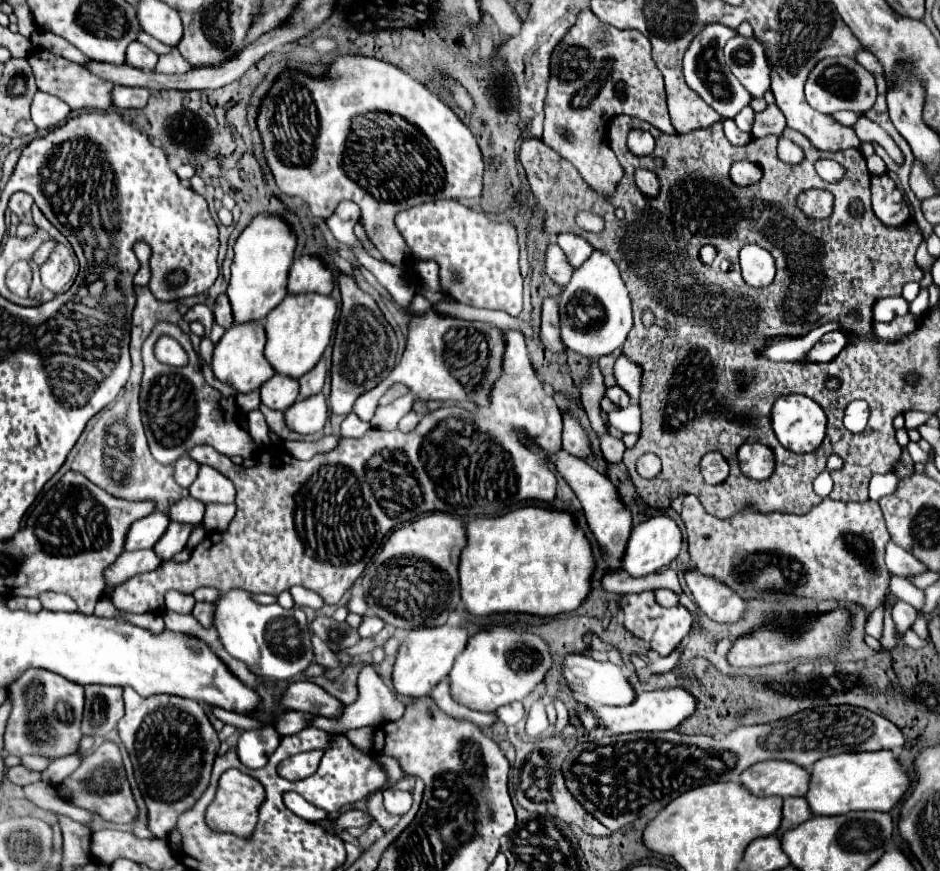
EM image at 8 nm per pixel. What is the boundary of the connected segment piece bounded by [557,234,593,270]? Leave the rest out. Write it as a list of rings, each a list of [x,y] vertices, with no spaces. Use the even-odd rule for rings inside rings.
[[[559,234],[557,244],[563,248],[563,252],[567,252],[567,258],[571,260],[573,270],[579,268],[579,264],[583,264],[593,252],[591,244],[587,240],[583,240],[581,236],[575,236],[575,234]]]

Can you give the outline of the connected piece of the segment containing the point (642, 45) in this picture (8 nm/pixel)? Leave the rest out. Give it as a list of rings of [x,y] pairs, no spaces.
[[[583,8],[577,14],[577,22],[567,30],[551,54],[551,78],[545,98],[545,130],[541,140],[565,160],[569,160],[579,170],[581,178],[591,186],[591,190],[605,198],[611,198],[615,194],[615,188],[625,174],[607,142],[609,124],[617,114],[639,118],[665,134],[675,134],[675,128],[671,126],[667,114],[663,76],[651,58],[649,40],[639,30],[619,30],[615,26],[603,24],[591,12],[591,8]]]

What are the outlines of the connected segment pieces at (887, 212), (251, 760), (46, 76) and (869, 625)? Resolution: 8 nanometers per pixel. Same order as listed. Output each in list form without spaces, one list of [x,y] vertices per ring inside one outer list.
[[[885,174],[881,178],[873,176],[871,178],[871,206],[875,216],[881,222],[887,222],[891,226],[901,226],[911,218],[907,203],[895,182]]]
[[[265,720],[257,730],[245,730],[239,738],[239,758],[247,768],[263,768],[277,750],[281,736],[273,728],[273,720]]]
[[[35,50],[33,54],[29,54],[29,64],[33,68],[33,76],[37,80],[37,88],[53,94],[57,98],[61,98],[65,104],[69,104],[71,110],[109,110],[113,106],[111,100],[111,92],[115,88],[115,84],[95,76],[93,72],[89,72],[85,66],[75,64],[71,60],[65,60],[63,56],[57,56],[49,50]]]
[[[885,604],[875,608],[865,622],[865,632],[877,640],[881,638],[881,632],[883,632],[883,612],[885,612]]]

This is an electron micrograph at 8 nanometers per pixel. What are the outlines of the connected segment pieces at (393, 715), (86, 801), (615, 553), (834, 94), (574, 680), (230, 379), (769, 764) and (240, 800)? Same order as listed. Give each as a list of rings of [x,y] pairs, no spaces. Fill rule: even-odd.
[[[367,664],[357,680],[358,698],[357,700],[345,707],[344,713],[338,719],[327,719],[323,716],[317,716],[311,721],[309,726],[322,729],[329,733],[344,735],[351,729],[363,728],[363,726],[371,726],[375,728],[379,726],[383,720],[397,721],[401,719],[405,712],[405,706],[397,700],[397,696],[383,684],[383,680],[379,678],[379,674],[375,672],[373,664]]]
[[[103,742],[91,756],[83,758],[81,766],[63,780],[71,790],[71,804],[98,814],[106,821],[115,824],[128,824],[137,817],[137,806],[129,788],[121,752],[113,742]]]
[[[559,450],[551,462],[555,464],[557,472],[569,482],[569,486],[573,488],[573,492],[577,494],[581,506],[583,506],[583,512],[585,512],[585,518],[589,522],[589,528],[591,532],[595,534],[595,538],[599,540],[601,548],[605,550],[605,554],[613,560],[621,560],[625,548],[627,548],[627,540],[629,540],[629,534],[631,534],[631,514],[629,510],[623,506],[623,502],[619,500],[619,494],[615,490],[615,486],[603,476],[599,474],[597,470],[593,470],[589,464],[585,464],[581,458],[577,456],[571,456],[567,454],[565,450]]]
[[[847,56],[827,58],[827,60],[821,60],[809,74],[809,80],[805,84],[805,96],[807,96],[809,106],[823,114],[833,114],[839,110],[865,114],[875,104],[875,96],[877,96],[875,78],[853,58],[847,58]]]
[[[587,654],[567,656],[563,676],[565,676],[567,686],[573,690],[573,694],[579,696],[579,700],[583,700],[583,702],[591,700],[591,702],[605,704],[605,706],[623,706],[623,704],[631,704],[631,700],[635,700],[635,692],[629,686],[625,674],[619,670],[619,666],[615,666],[611,662],[597,662]]]
[[[261,322],[259,324],[233,324],[223,334],[219,344],[215,346],[213,364],[211,364],[213,372],[221,382],[233,386],[239,392],[257,390],[257,388],[261,388],[263,382],[267,382],[275,374],[275,370],[269,366],[263,350],[265,350],[265,328]]]
[[[763,760],[741,774],[741,782],[757,796],[805,796],[809,770],[787,760]]]
[[[227,770],[221,778],[219,778],[219,788],[217,788],[217,796],[215,800],[209,804],[207,808],[207,824],[213,830],[219,832],[233,832],[233,834],[242,838],[251,836],[251,830],[257,824],[257,814],[259,814],[259,806],[265,800],[265,788],[259,780],[239,772],[239,770]]]

